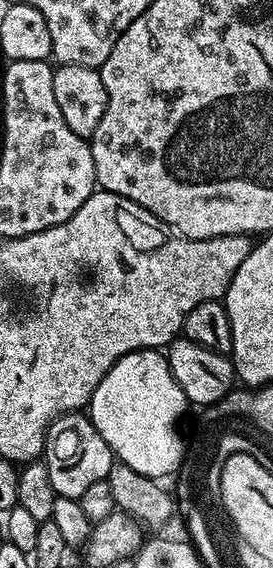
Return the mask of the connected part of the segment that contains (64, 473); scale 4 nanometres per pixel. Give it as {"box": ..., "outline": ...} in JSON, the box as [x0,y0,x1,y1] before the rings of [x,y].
{"box":[44,413,116,499],"outline":[[[71,413],[60,416],[50,424],[46,432],[44,462],[54,492],[64,499],[79,499],[89,487],[96,485],[96,481],[106,481],[116,456],[108,441],[100,437],[89,414]]]}

